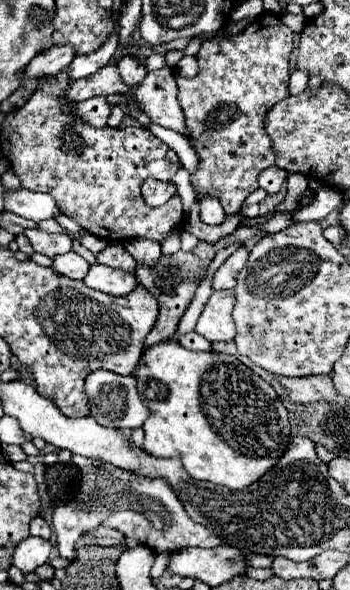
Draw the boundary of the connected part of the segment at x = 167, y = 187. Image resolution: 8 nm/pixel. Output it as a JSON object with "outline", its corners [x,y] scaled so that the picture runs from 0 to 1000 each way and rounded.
{"outline":[[[440,302],[414,305],[403,317],[406,334],[426,349],[460,349],[500,329],[506,315],[494,308],[463,308]]]}

